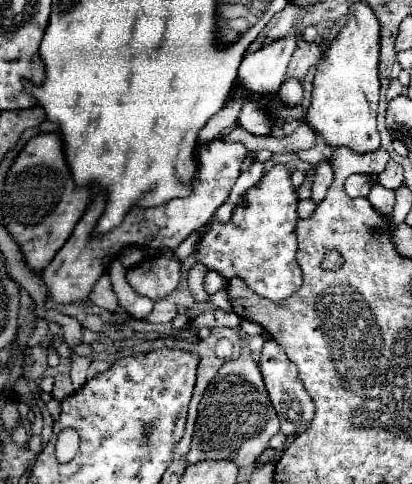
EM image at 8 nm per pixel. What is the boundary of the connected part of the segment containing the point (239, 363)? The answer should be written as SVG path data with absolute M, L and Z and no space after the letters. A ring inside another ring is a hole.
M240 354L236 360L228 360L208 384L200 406L198 420L186 456L186 466L202 460L232 460L238 466L250 466L258 456L268 450L268 442L280 430L280 420L268 398L258 364L248 354Z

